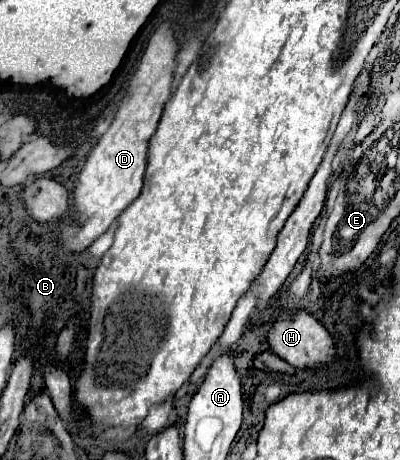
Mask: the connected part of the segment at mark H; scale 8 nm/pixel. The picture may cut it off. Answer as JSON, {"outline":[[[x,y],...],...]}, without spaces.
{"outline":[[[305,308],[295,310],[295,312],[281,310],[279,318],[273,322],[273,326],[267,332],[267,344],[279,358],[283,358],[285,362],[289,362],[295,368],[313,368],[313,366],[325,364],[333,358],[333,340],[329,336],[329,332]]]}

